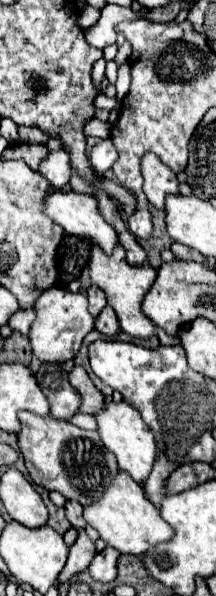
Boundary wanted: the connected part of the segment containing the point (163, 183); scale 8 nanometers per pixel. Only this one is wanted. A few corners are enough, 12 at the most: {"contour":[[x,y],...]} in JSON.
{"contour":[[144,154],[144,194],[156,210],[178,194],[176,174],[156,154]]}

